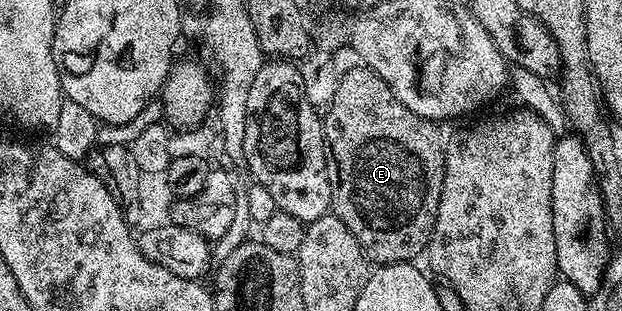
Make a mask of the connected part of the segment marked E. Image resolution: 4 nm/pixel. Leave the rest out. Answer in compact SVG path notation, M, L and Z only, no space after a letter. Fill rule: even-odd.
M364 67L356 68L347 70L343 75L342 73L340 74L334 98L331 99L328 108L323 113L329 186L331 187L331 199L329 200L331 213L332 216L338 217L343 222L347 227L347 231L351 231L351 235L355 235L355 239L361 244L361 249L365 252L366 261L377 267L409 263L417 259L413 257L419 256L420 253L422 256L429 248L429 240L433 234L435 219L439 211L439 199L443 191L446 142L441 141L441 133L437 130L440 128L434 122L425 117L415 115L415 111L409 110L408 107L403 107L403 103L399 103L399 99L395 99L395 91L391 91L391 87L387 87L387 83L383 83L383 79L378 73L372 73L370 69Z

